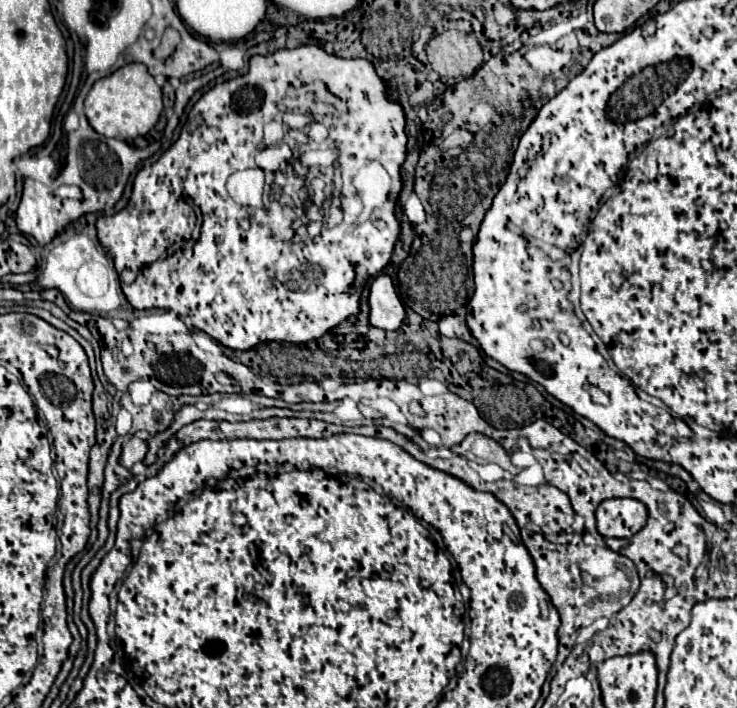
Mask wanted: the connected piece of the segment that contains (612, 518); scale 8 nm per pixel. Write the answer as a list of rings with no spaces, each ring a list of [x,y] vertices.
[[[606,499],[596,511],[598,531],[604,537],[632,537],[638,533],[648,519],[648,509],[642,501],[626,499]]]

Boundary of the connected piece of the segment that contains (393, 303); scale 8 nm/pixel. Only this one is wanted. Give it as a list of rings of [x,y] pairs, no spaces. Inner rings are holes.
[[[378,275],[370,287],[370,323],[374,327],[396,331],[406,319],[406,309],[396,293],[394,281],[388,275]]]

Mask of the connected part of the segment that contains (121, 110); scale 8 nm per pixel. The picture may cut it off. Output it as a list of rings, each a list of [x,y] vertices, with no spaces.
[[[128,63],[92,85],[84,101],[84,109],[90,125],[100,135],[126,141],[146,135],[156,125],[162,113],[162,91],[156,85],[154,77],[148,73],[144,63]]]

